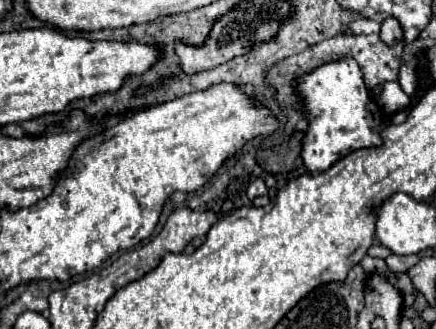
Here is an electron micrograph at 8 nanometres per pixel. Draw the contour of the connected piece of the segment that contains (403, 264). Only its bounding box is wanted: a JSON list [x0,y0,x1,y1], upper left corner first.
[389,255,419,273]

